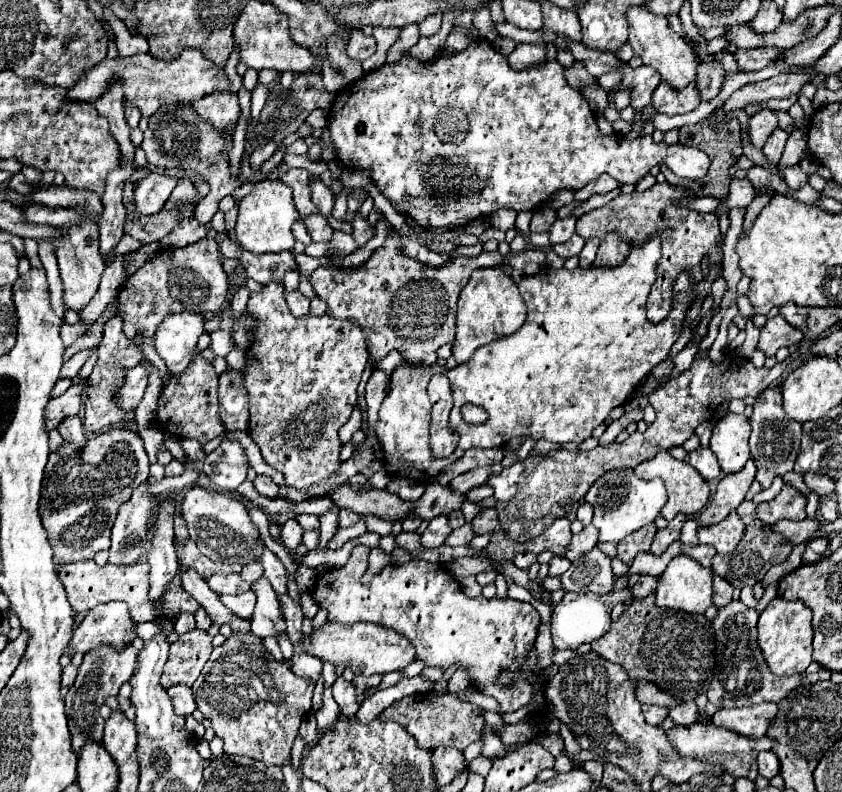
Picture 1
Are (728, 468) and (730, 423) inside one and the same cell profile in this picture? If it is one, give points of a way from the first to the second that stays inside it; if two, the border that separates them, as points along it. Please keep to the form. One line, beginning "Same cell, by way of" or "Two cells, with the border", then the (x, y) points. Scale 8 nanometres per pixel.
Same cell, by way of (727, 446)

